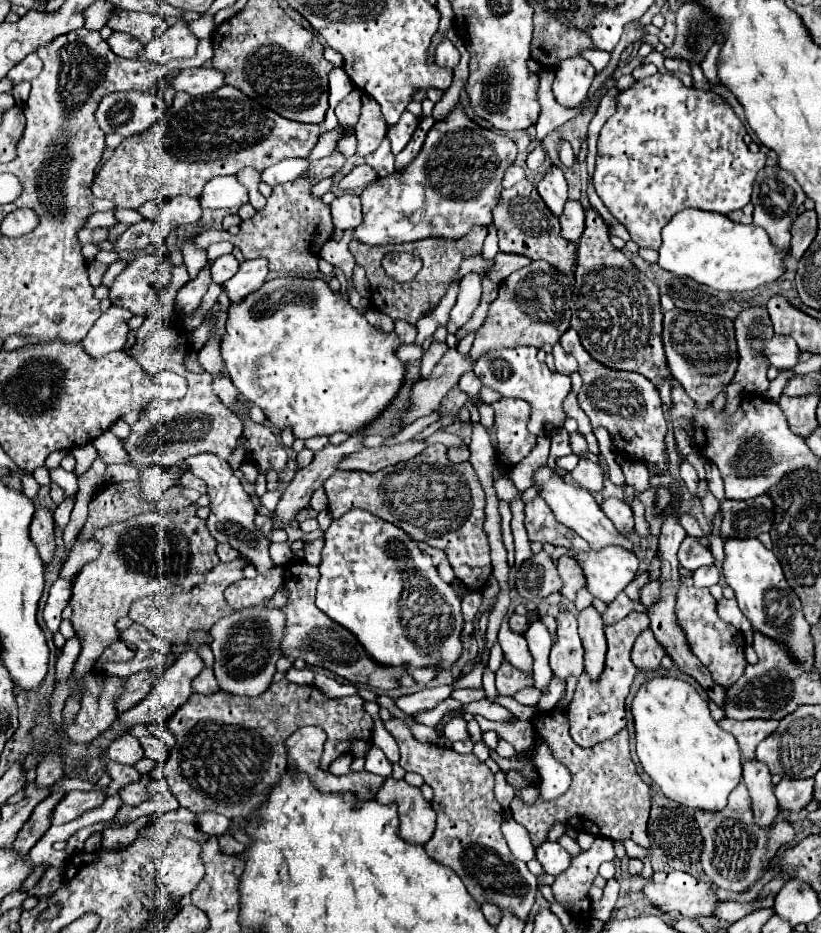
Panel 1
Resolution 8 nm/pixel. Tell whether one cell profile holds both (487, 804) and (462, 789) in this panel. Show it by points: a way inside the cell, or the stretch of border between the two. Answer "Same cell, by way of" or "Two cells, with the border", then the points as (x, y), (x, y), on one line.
Same cell, by way of (472, 807)

